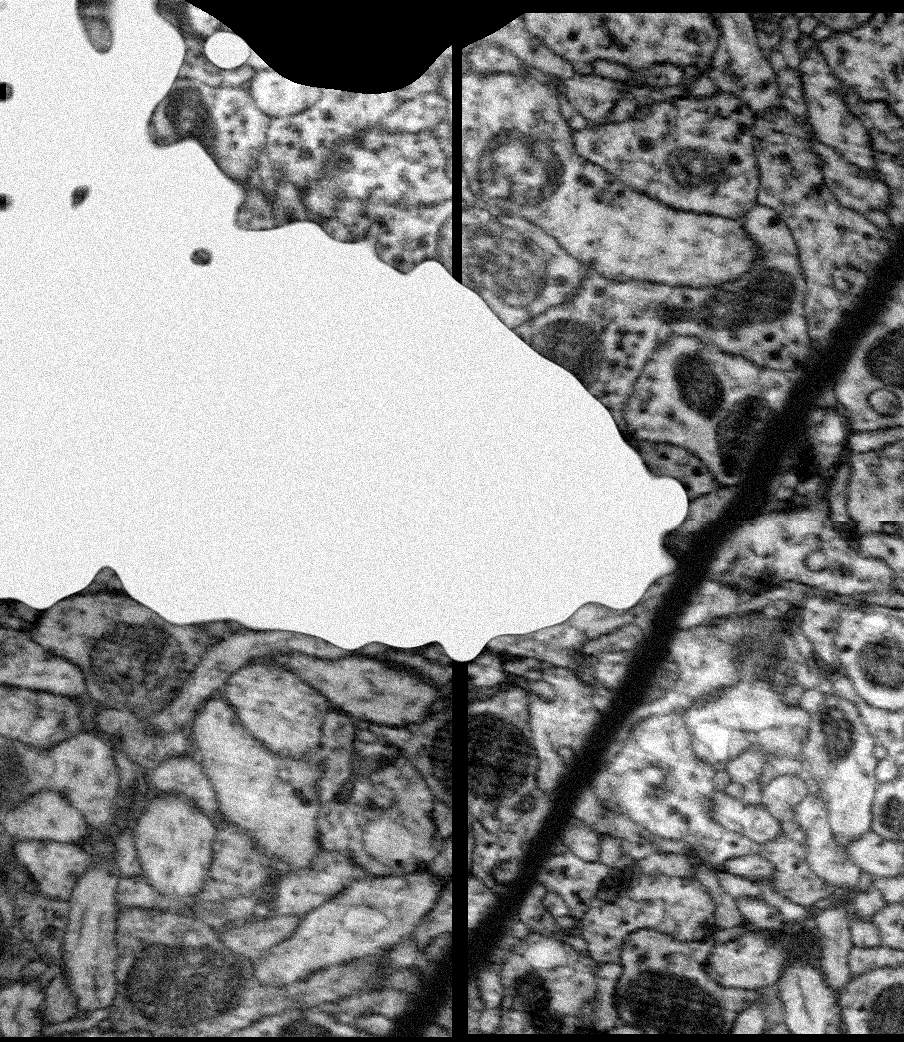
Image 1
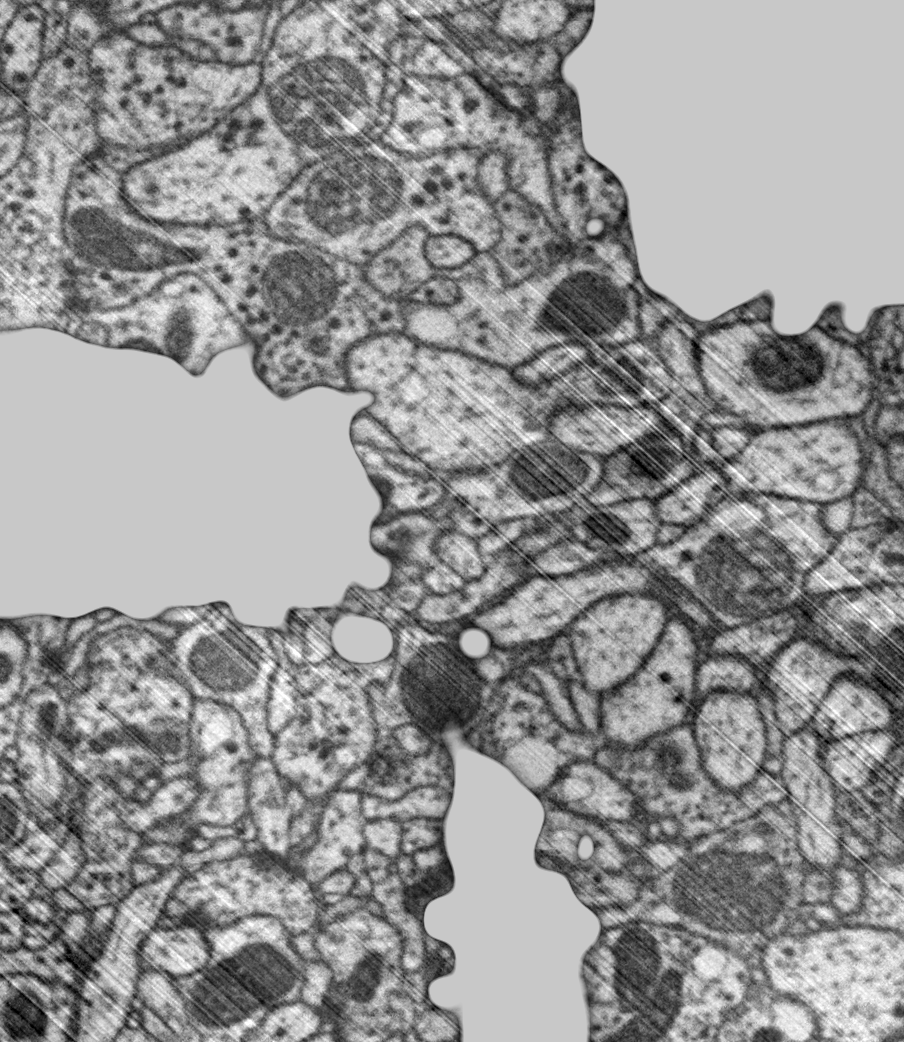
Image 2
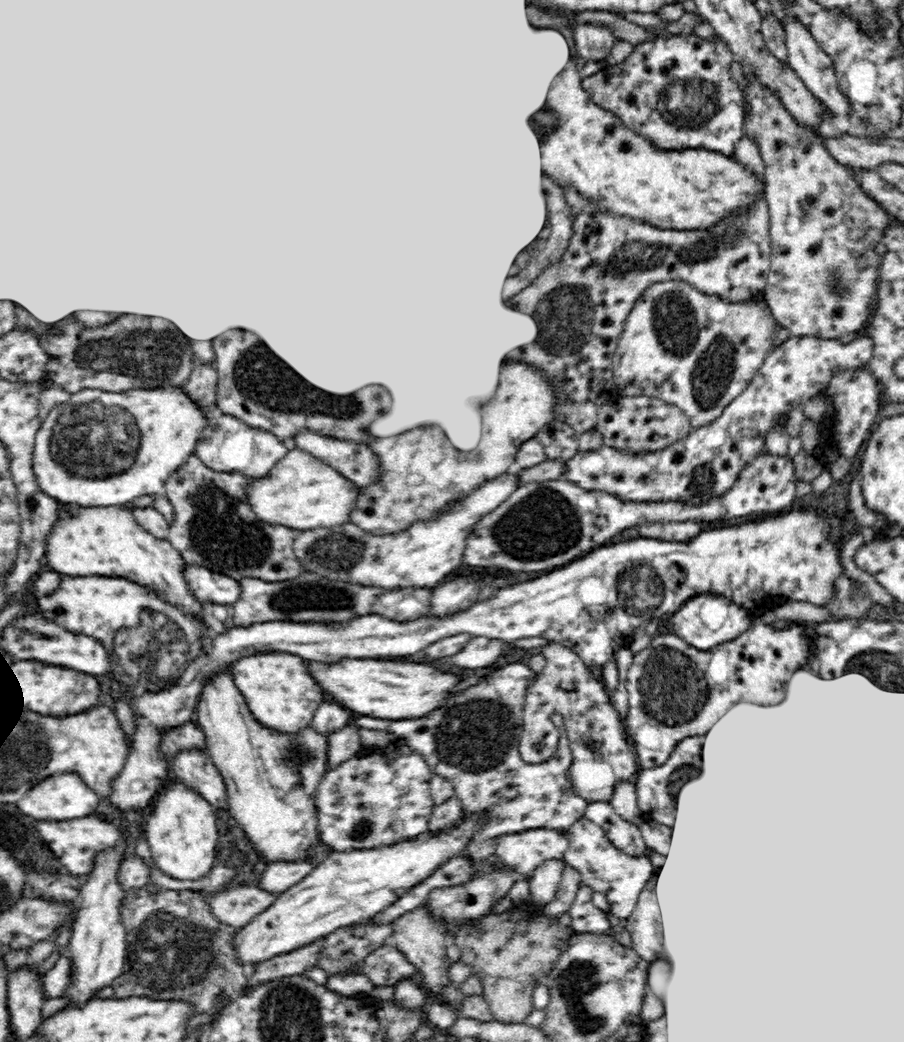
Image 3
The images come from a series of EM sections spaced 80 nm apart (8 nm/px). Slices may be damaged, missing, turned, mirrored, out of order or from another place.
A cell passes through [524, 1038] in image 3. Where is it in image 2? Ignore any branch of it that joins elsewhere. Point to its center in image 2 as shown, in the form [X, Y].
[442, 1025]

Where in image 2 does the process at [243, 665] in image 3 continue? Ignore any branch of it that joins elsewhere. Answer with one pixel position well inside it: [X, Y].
[612, 641]

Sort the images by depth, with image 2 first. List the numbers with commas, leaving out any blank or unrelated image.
2, 1, 3

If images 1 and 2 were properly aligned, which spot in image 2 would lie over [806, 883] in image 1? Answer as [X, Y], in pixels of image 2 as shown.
[94, 878]

